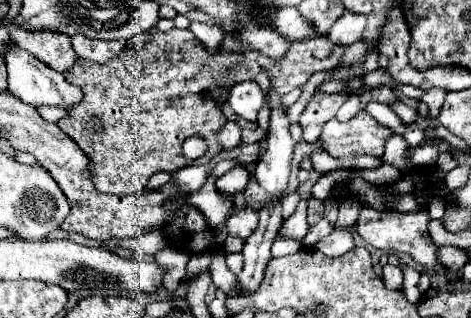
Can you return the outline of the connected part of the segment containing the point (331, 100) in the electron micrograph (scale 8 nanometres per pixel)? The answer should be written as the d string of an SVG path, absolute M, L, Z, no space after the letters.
M313 94L307 108L301 114L301 128L303 128L303 140L305 142L317 142L323 124L335 116L339 106L345 102L347 94Z

